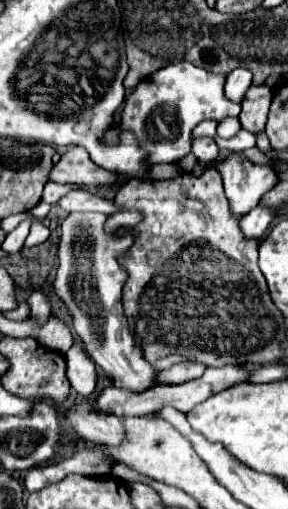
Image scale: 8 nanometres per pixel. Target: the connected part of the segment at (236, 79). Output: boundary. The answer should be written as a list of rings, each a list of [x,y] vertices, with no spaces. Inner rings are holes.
[[[237,67],[233,69],[229,75],[227,75],[227,83],[225,83],[225,93],[231,101],[235,103],[241,103],[243,101],[243,95],[245,91],[249,89],[251,85],[251,71],[245,69],[245,67]]]

